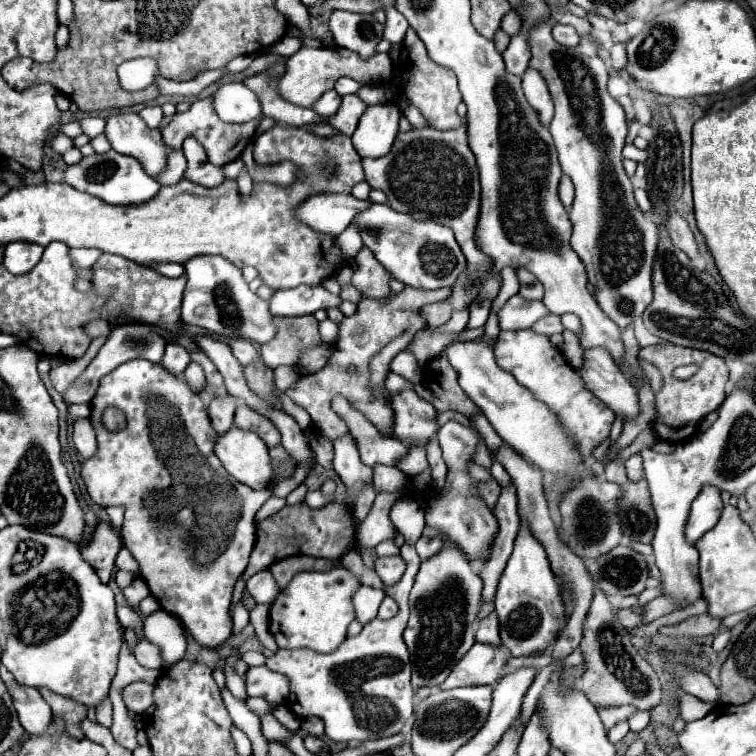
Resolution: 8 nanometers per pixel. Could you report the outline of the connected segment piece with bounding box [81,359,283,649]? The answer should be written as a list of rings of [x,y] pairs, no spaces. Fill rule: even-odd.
[[[145,359],[127,361],[101,379],[99,389],[91,401],[89,421],[97,433],[99,443],[97,455],[81,463],[81,477],[89,497],[101,507],[125,507],[121,537],[129,553],[139,563],[141,579],[151,589],[151,595],[161,603],[165,611],[177,615],[183,621],[185,629],[199,645],[215,649],[219,643],[231,637],[231,593],[237,579],[245,571],[249,551],[253,549],[255,513],[273,495],[273,487],[283,477],[283,463],[271,460],[276,477],[265,493],[257,493],[251,487],[235,481],[213,455],[213,443],[217,435],[209,423],[205,403],[197,393],[189,389],[187,383],[183,383],[181,377],[171,375],[161,365],[149,363]],[[111,405],[119,407],[127,417],[127,427],[119,433],[109,433],[101,423],[103,409]]]

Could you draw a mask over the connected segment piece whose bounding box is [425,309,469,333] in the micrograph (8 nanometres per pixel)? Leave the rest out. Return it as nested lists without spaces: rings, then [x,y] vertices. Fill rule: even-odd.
[[[461,311],[461,313],[453,313],[453,317],[439,329],[429,329],[425,327],[425,331],[439,331],[439,333],[461,333],[461,329],[465,329],[467,325],[467,319],[469,319],[469,311]]]

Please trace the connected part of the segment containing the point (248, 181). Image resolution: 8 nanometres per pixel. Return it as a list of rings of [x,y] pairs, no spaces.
[[[243,169],[243,173],[241,173],[241,177],[237,179],[237,185],[239,185],[239,195],[241,195],[241,197],[249,197],[249,195],[251,195],[253,179],[247,175],[245,169]]]

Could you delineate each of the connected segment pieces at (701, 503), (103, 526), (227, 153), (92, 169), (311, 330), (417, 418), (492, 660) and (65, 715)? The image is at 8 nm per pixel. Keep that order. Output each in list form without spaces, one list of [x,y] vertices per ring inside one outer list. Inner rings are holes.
[[[703,487],[701,493],[691,503],[691,513],[687,521],[685,535],[689,543],[695,543],[703,533],[707,533],[719,521],[723,511],[721,491],[717,487]]]
[[[99,521],[91,541],[81,547],[81,555],[95,569],[101,583],[109,583],[119,549],[121,549],[119,533],[109,523]]]
[[[211,97],[207,99],[199,99],[191,105],[189,111],[185,113],[175,113],[173,121],[161,129],[163,133],[163,141],[171,147],[171,149],[179,149],[183,139],[185,137],[195,137],[207,151],[207,157],[211,163],[217,163],[217,165],[225,165],[225,163],[231,163],[235,161],[241,151],[247,147],[247,143],[251,141],[253,133],[255,133],[255,127],[259,125],[259,119],[257,123],[243,123],[243,125],[233,125],[233,123],[223,123],[217,119],[215,111],[213,111],[213,105],[211,105]]]
[[[113,149],[109,153],[103,153],[103,155],[95,153],[91,157],[83,157],[77,165],[67,167],[65,183],[75,187],[77,191],[83,191],[83,193],[99,197],[109,205],[139,205],[139,203],[147,203],[161,189],[161,185],[153,177],[145,175],[143,167],[133,157],[121,155],[121,153],[113,151]]]
[[[313,315],[305,317],[275,317],[277,327],[281,331],[277,333],[277,339],[265,343],[261,347],[261,359],[269,369],[277,369],[279,365],[291,365],[297,367],[301,355],[321,345],[319,337],[319,325]]]
[[[405,389],[391,399],[395,411],[395,437],[407,447],[427,447],[437,435],[437,411],[413,389]]]
[[[479,643],[467,651],[467,655],[453,667],[441,689],[469,687],[469,685],[493,685],[505,675],[509,651],[503,645]]]
[[[45,687],[39,689],[39,693],[43,695],[43,699],[51,705],[53,717],[61,717],[65,721],[67,733],[75,739],[83,739],[83,731],[79,727],[79,723],[87,717],[87,707],[73,701],[73,699],[65,699],[63,695],[57,695]]]

